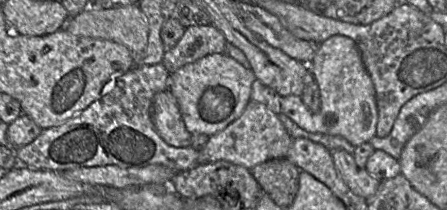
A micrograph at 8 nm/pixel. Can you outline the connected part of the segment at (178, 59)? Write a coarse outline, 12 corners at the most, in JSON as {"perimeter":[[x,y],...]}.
{"perimeter":[[212,24],[186,27],[161,63],[172,74],[223,54],[227,40]]}

